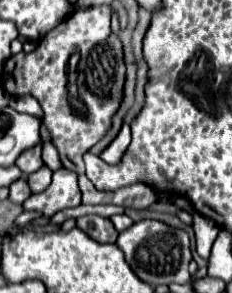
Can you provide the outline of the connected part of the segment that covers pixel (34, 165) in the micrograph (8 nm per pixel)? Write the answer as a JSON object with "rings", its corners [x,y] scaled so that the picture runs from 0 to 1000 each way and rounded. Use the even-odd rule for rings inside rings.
{"rings":[[[181,488],[147,495],[147,509],[121,509],[112,522],[95,522],[95,536],[78,536],[69,563],[103,584],[103,597],[129,597],[147,584],[164,584],[190,549],[181,549]]]}

